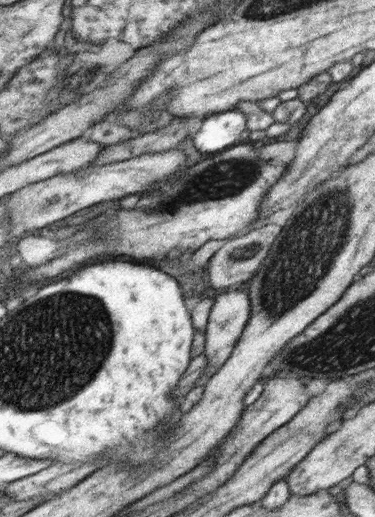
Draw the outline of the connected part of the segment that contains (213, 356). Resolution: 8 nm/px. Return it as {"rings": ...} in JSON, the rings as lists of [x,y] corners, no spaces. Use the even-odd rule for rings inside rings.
{"rings":[[[231,290],[214,298],[204,328],[206,370],[200,378],[209,378],[229,358],[250,315],[246,290]]]}

